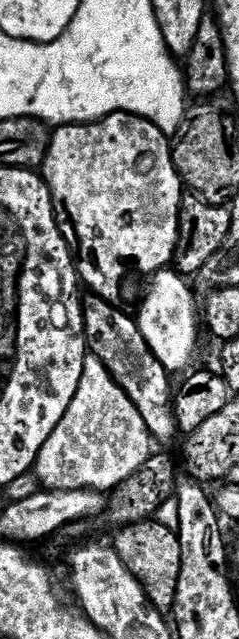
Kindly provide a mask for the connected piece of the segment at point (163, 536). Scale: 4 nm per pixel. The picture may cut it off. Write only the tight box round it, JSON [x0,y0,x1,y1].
[114,520,184,611]

